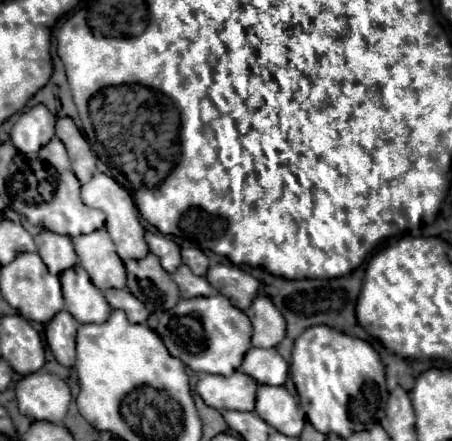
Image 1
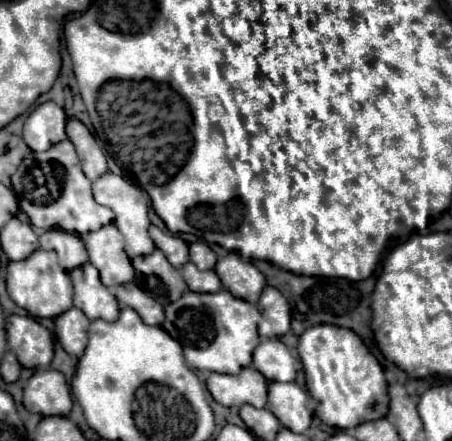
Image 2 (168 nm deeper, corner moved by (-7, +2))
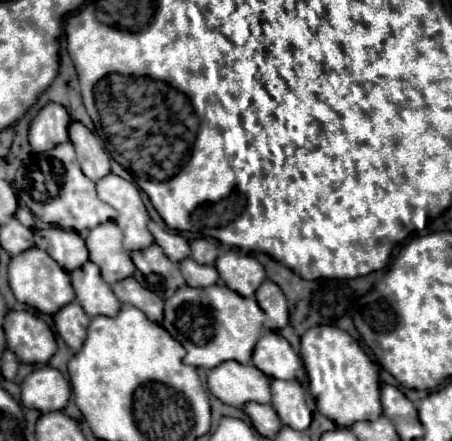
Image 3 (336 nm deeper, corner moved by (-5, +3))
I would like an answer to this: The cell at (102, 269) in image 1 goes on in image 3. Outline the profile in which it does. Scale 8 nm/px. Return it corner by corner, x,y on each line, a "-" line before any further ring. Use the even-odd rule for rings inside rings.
103,222
91,232
77,232
85,241
89,260
101,268
101,276
107,284
129,278
135,268
129,258
129,252
123,248
123,234
115,222

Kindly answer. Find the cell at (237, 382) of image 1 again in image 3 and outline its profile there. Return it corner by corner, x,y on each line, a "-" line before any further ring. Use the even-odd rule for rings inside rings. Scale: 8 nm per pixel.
225,362
207,372
207,386
223,404
243,408
247,402
269,404
271,378
253,364

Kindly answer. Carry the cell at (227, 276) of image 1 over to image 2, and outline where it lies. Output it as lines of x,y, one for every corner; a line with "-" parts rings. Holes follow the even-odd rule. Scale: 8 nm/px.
237,253
221,257
215,265
215,273
229,293
249,303
257,303
265,287
265,275
253,263
241,261

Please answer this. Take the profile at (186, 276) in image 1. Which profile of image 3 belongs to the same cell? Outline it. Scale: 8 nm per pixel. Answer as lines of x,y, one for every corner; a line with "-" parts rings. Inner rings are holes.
185,258
183,262
179,262
179,266
181,266
181,274
185,282
191,288
205,288
205,286
213,286
219,282
215,266
201,266
191,258

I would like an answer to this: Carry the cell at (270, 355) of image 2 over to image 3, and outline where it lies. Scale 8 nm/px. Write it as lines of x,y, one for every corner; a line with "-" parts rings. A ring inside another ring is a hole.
265,332
255,344
253,364
269,378
295,380
295,372
301,366
301,360
281,334

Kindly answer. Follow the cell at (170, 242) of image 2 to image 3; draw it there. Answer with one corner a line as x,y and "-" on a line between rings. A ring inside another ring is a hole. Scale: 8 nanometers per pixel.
149,222
149,232
153,234
155,242
163,248
165,256
169,256
169,260
173,262
181,262
185,258
189,258
191,250
189,250
189,244
183,236
179,236
177,232
169,232
161,226
157,226
155,222

